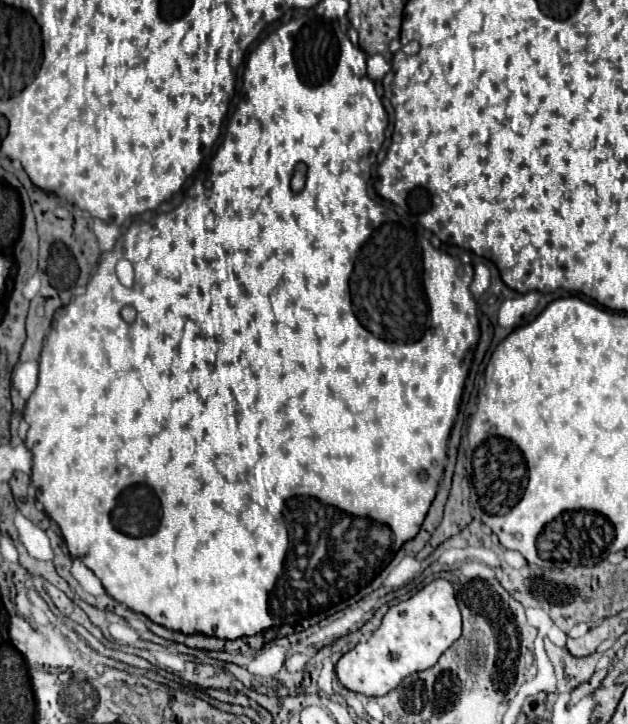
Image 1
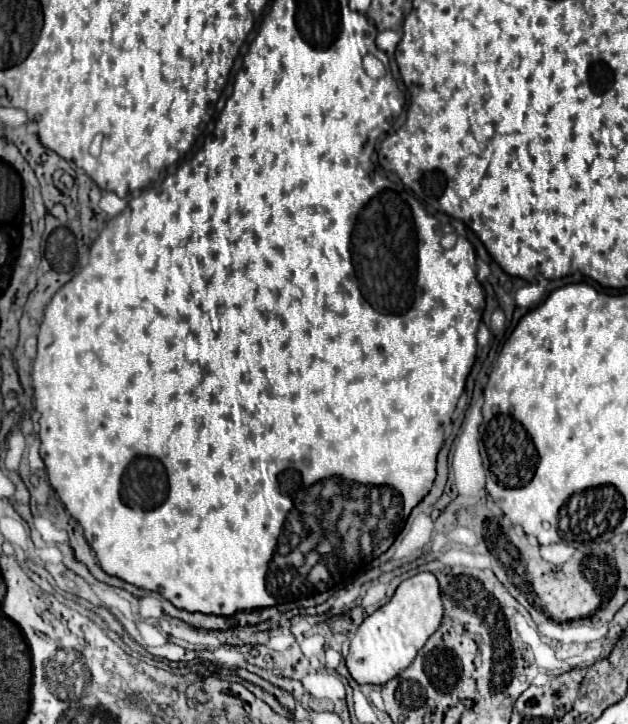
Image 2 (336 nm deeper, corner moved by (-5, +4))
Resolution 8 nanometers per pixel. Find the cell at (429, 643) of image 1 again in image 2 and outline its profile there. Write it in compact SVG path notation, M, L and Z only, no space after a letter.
M419 572L399 584L391 602L367 616L351 638L347 668L357 684L387 684L403 672L443 622L439 582L431 572Z

